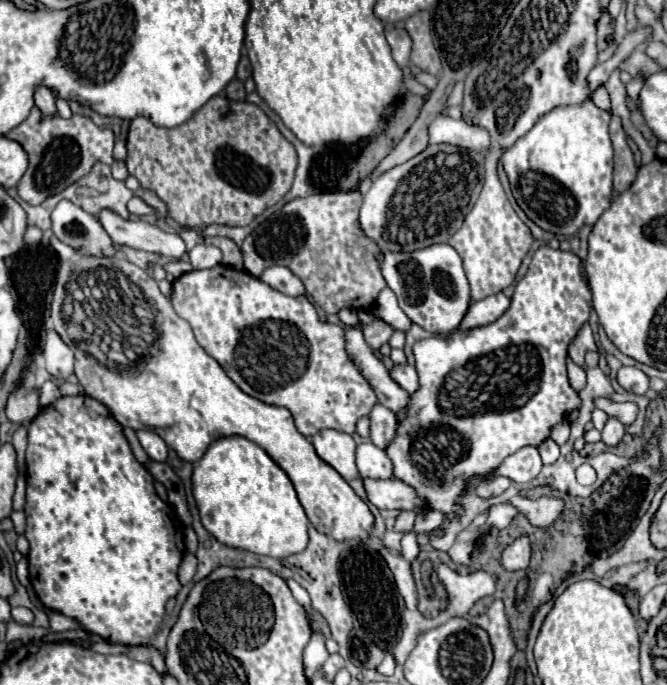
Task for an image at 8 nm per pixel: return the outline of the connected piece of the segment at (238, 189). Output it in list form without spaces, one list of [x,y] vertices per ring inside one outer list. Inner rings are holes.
[[[224,94],[208,100],[192,120],[176,128],[160,128],[146,118],[134,118],[130,122],[126,146],[128,172],[138,178],[142,188],[154,190],[166,202],[170,218],[188,228],[204,228],[204,224],[248,226],[266,208],[284,198],[292,188],[298,164],[296,148],[256,104],[246,100],[228,100]]]

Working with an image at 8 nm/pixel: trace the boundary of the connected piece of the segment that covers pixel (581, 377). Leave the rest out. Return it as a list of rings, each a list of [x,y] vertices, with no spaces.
[[[568,356],[566,362],[568,362],[568,378],[570,378],[574,390],[582,390],[584,384],[586,384],[586,372],[580,366],[576,366],[570,356]]]

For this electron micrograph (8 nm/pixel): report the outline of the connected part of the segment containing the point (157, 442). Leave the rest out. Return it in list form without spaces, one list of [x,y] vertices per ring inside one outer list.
[[[136,430],[136,436],[144,448],[144,452],[156,460],[156,462],[164,462],[166,456],[168,456],[168,446],[164,444],[164,440],[152,432],[152,430]]]

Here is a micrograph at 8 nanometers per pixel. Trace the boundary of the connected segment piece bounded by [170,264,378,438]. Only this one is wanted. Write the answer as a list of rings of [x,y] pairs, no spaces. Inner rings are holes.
[[[218,264],[208,270],[192,270],[178,276],[172,282],[170,302],[176,314],[192,326],[198,344],[222,366],[232,382],[252,398],[288,408],[298,432],[306,438],[312,438],[318,430],[324,428],[354,434],[356,420],[366,416],[378,402],[372,386],[364,380],[344,350],[340,326],[320,322],[316,308],[308,302],[306,296],[290,298],[254,278],[246,270]]]

